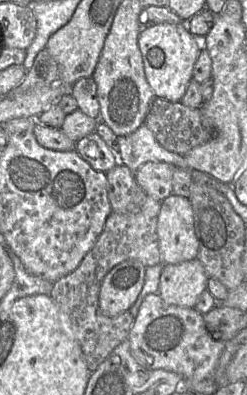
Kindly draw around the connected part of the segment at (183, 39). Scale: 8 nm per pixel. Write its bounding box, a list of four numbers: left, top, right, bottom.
[138,23,199,102]

